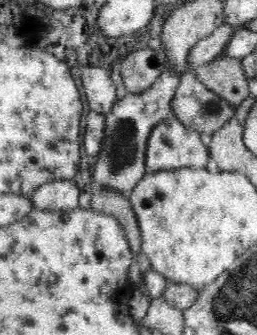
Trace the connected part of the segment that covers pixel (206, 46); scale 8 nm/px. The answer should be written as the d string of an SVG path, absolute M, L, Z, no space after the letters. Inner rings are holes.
M224 23L209 37L199 40L198 44L191 48L190 56L188 56L190 70L194 71L196 67L213 61L224 48L227 48L234 32L235 28L232 25Z

